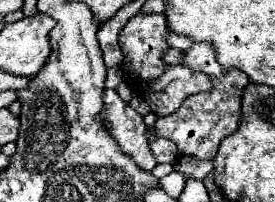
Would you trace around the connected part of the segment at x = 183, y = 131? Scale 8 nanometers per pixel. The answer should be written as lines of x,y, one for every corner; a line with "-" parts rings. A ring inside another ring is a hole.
194,43
190,49
186,49
182,55
182,65
198,73
206,73
212,79
212,89
206,93
186,97
186,101
176,113
168,117
160,117
154,123
154,131
158,137
174,141
182,155
194,155
198,159
212,161
216,157
220,141
238,129
242,91
250,81
242,71
222,69
222,65
218,65
216,61
216,53
214,47
210,47
210,43

